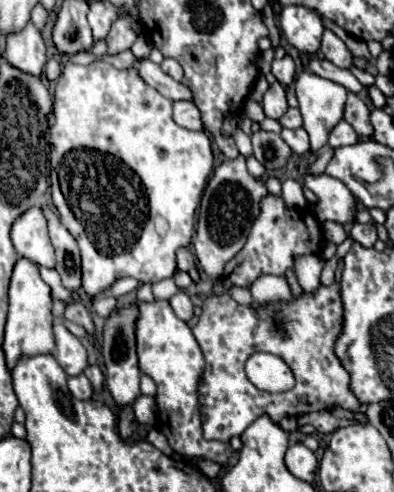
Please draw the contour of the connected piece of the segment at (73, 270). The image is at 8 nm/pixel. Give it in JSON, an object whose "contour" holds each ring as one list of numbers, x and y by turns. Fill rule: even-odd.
{"contour":[[44,207,44,213,48,217,50,239,52,239,52,245,56,249,56,271,62,277,62,285,70,293,76,293,82,289,82,273,80,273,82,263,80,263,78,243,48,207]]}

